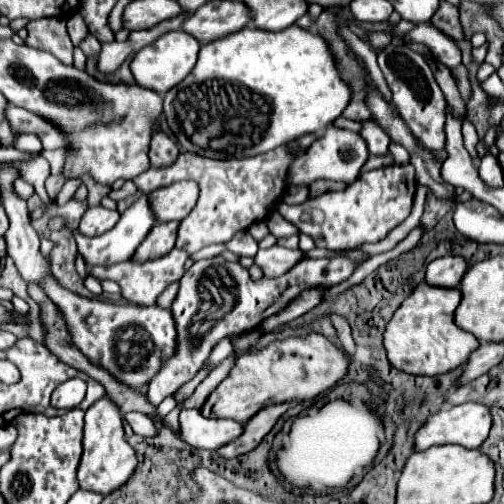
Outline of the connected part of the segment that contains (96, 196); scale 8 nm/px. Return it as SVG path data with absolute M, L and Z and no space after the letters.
M85 174L80 177L81 181L87 186L88 196L87 203L89 207L98 206L101 203L101 200L109 192L108 187L105 187L102 184L97 183L90 175Z

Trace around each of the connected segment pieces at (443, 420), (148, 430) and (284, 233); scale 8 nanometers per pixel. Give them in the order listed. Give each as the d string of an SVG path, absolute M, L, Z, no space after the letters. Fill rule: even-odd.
M463 403L455 405L451 409L443 409L439 413L429 415L429 419L423 423L423 427L415 433L415 451L429 449L433 445L463 445L467 449L477 449L489 435L491 429L491 415L489 409L481 403Z
M131 411L131 413L125 413L123 419L133 427L137 435L145 435L145 437L155 435L155 425L147 415L139 415L137 411Z
M275 211L271 217L267 217L267 225L275 237L289 237L289 235L299 233L299 229L291 221L287 221L279 211Z

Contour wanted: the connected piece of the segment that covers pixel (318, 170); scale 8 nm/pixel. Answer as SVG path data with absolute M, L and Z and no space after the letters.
M327 127L327 131L295 161L291 163L289 169L289 183L313 183L315 179L333 179L333 181L347 181L353 183L359 175L359 169L367 161L369 151L365 141L361 139L359 133L347 131L347 129L337 129L337 127Z

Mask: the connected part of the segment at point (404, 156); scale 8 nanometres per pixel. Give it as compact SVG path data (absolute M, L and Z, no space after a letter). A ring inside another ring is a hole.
M391 143L391 145L389 145L389 153L393 155L393 159L395 159L397 165L405 165L405 163L409 163L409 153L407 153L401 145Z

